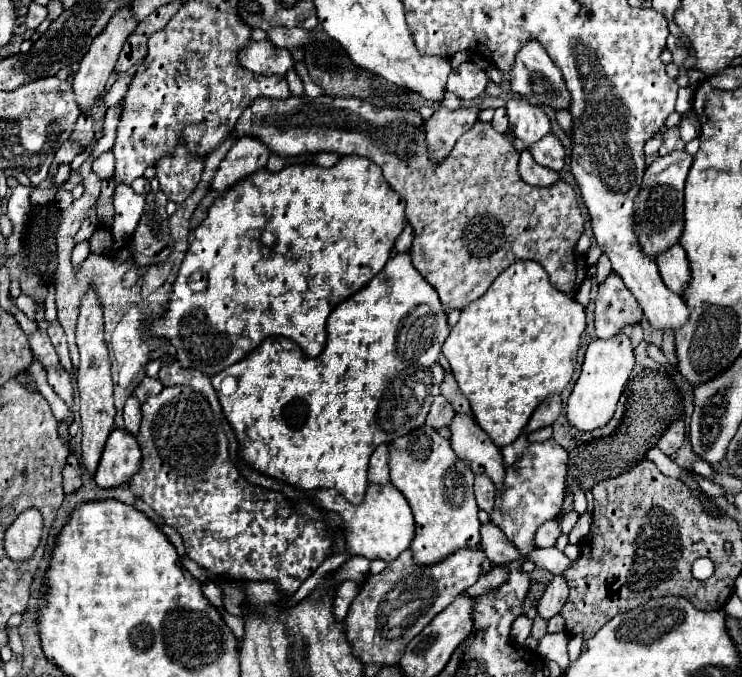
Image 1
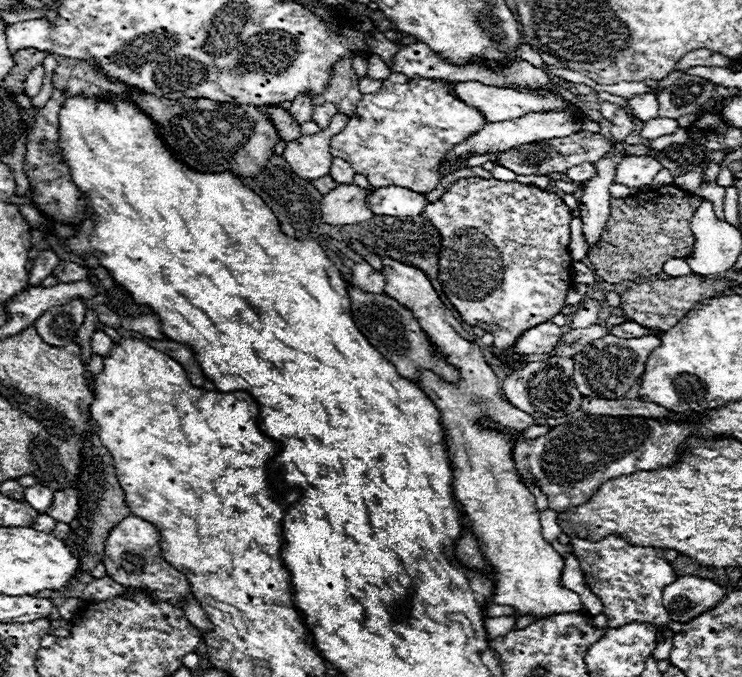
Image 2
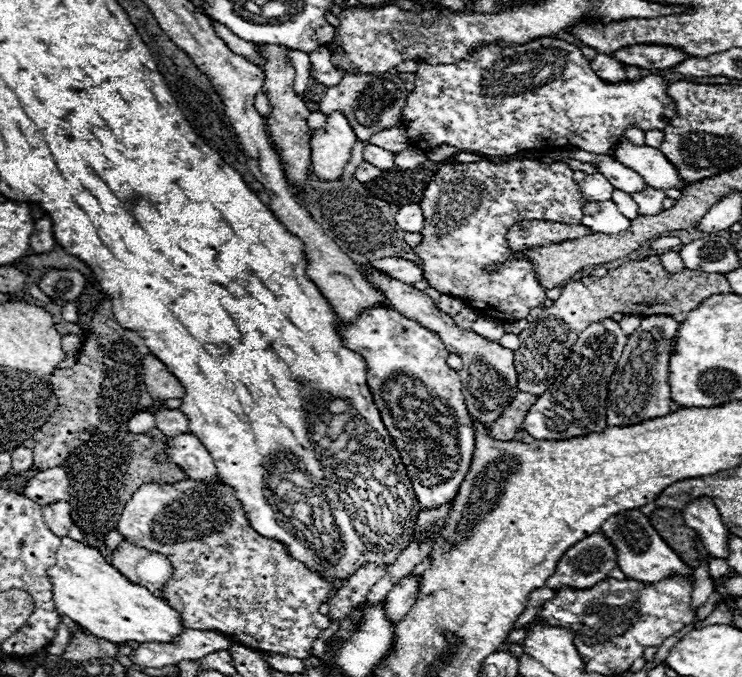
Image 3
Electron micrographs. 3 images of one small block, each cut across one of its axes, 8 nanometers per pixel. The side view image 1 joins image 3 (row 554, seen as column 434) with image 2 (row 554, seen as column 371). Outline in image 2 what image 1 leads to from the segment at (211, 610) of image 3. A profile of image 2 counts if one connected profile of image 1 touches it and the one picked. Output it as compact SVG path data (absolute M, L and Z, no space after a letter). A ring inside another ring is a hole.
M128 516L110 530L110 536L106 538L102 562L106 566L108 576L112 580L116 580L118 584L148 588L158 598L180 606L182 598L190 594L190 582L186 580L186 576L180 570L176 570L174 566L164 562L160 548L158 548L158 538L160 538L160 534L154 524L150 524L138 516Z

